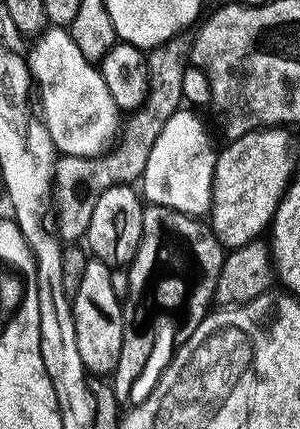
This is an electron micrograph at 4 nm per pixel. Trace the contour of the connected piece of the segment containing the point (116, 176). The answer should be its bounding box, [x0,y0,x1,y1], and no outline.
[51,35,191,242]

